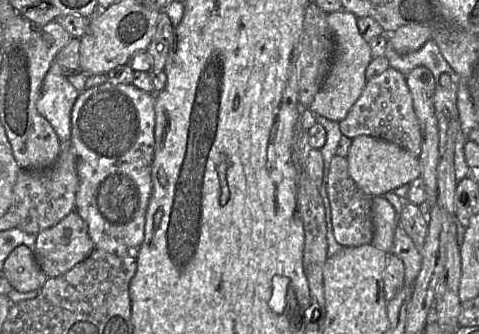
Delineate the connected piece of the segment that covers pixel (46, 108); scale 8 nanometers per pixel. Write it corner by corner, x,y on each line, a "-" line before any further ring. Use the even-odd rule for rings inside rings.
53,62
44,77
36,108
51,124
61,143
70,142
71,111
79,93

